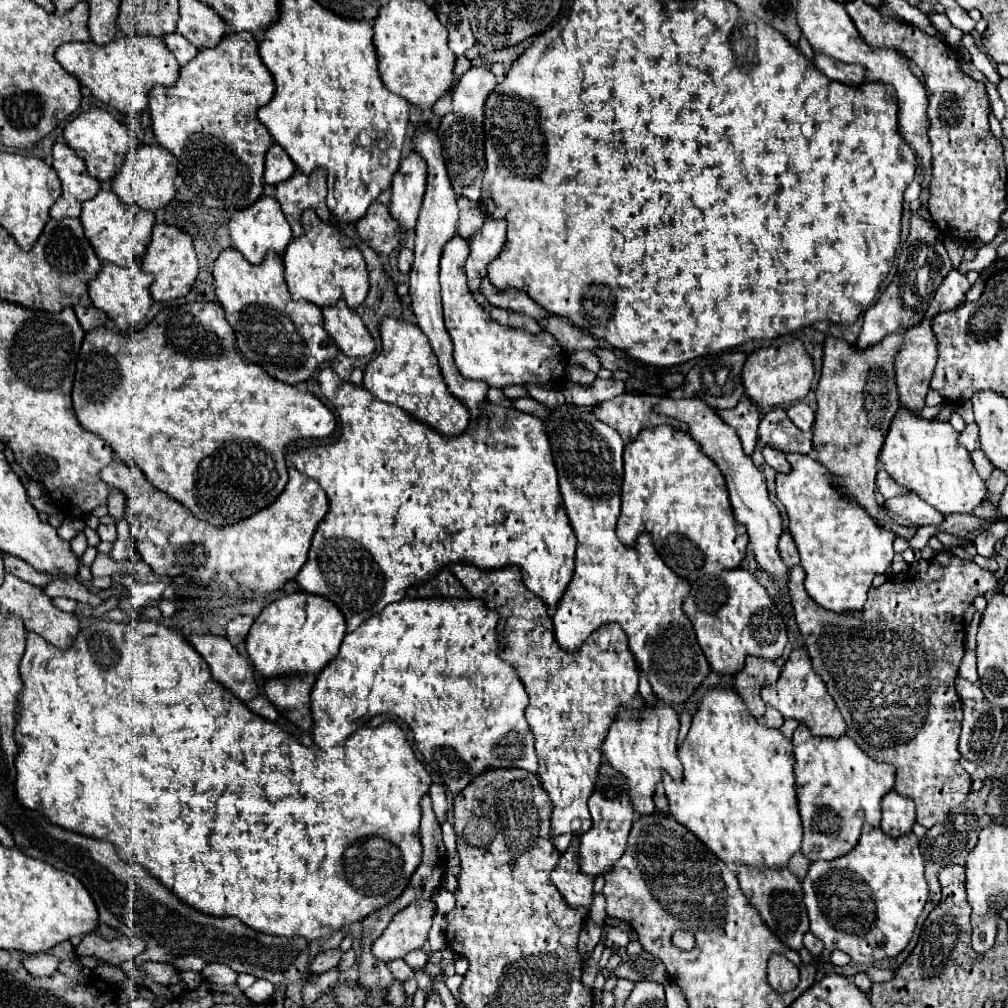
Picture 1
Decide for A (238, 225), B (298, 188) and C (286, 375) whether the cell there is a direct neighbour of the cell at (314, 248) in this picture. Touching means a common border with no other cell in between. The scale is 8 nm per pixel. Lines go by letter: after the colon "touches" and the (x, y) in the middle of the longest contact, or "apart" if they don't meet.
A: touches (287, 246)
B: touches (301, 224)
C: touches (288, 287)

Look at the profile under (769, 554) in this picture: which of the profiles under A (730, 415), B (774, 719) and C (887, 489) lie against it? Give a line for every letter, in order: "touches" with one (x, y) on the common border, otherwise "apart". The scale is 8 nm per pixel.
A: touches (735, 431)
B: apart
C: apart

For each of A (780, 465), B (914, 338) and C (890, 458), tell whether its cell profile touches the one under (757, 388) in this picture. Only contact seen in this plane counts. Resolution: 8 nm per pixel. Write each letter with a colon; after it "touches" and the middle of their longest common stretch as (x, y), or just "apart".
A: apart
B: apart
C: apart

